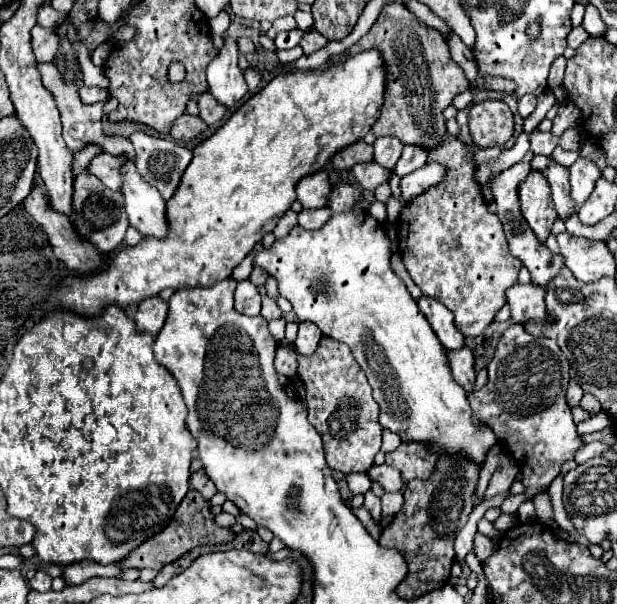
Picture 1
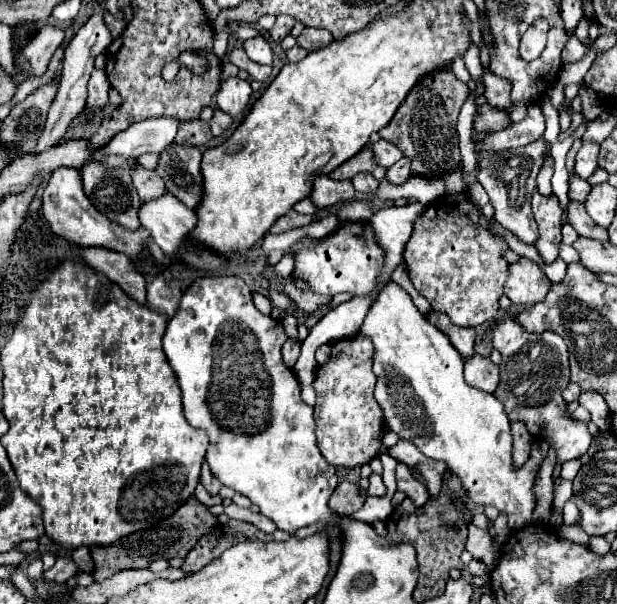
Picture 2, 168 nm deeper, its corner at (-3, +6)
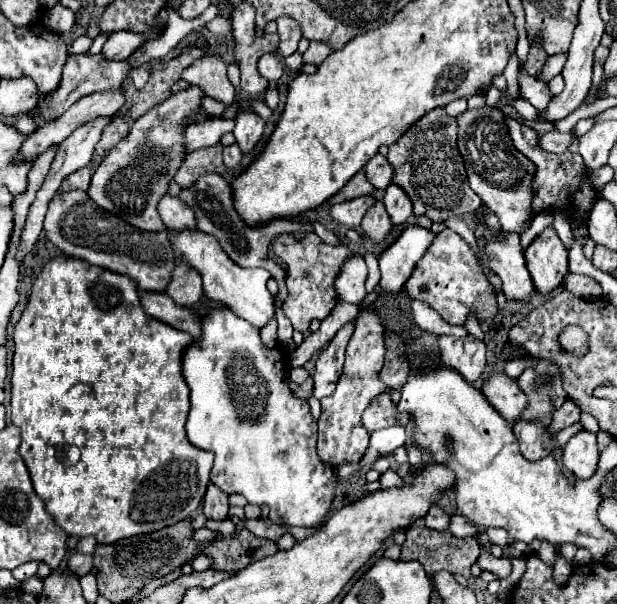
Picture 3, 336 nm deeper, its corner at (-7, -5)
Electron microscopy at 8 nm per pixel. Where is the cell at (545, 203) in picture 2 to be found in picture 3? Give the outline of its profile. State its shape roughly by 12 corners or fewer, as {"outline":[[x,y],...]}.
{"outline":[[552,226],[524,250],[536,292],[568,274],[568,252]]}

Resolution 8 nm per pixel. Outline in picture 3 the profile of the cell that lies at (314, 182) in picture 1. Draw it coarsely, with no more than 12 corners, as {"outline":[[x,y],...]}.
{"outline":[[374,196],[334,204],[330,214],[342,226],[358,230]]}

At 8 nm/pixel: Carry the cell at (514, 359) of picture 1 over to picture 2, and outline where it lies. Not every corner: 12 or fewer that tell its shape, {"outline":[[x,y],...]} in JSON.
{"outline":[[516,321],[494,331],[510,421],[556,451],[588,451],[592,435],[572,419],[568,347],[558,333]]}

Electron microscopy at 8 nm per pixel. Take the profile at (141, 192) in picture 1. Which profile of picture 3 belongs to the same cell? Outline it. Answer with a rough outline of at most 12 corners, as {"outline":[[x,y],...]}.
{"outline":[[168,230],[204,294],[262,330],[268,270],[240,268],[210,234]]}

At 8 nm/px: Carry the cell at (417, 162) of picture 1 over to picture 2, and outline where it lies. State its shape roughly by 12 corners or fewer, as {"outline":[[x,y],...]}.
{"outline":[[402,157],[388,169],[392,183],[404,183],[410,177],[412,161]]}

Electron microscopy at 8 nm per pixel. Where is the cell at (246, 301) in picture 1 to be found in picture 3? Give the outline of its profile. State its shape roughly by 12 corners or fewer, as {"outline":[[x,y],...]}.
{"outline":[[272,320],[264,332],[260,332],[266,348],[276,348],[276,320]]}

